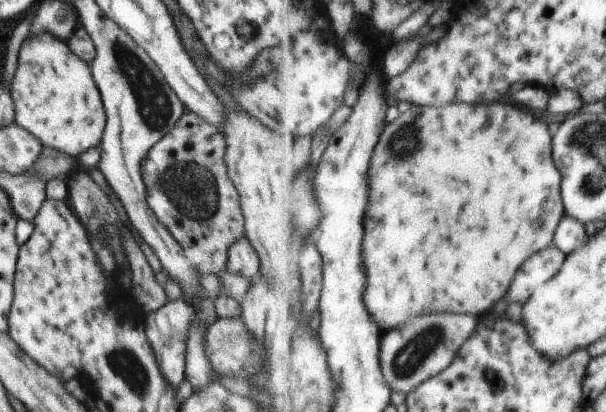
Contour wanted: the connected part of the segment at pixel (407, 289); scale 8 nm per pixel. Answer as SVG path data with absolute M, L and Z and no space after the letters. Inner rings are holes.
M455 102L443 108L435 106L415 106L395 122L391 122L382 132L381 140L372 160L373 174L370 176L370 206L366 214L364 234L364 263L369 274L369 288L365 291L365 302L373 318L380 323L384 332L397 328L399 324L429 312L471 312L483 314L490 312L507 296L509 286L527 258L547 249L554 244L554 234L565 216L564 199L562 198L562 174L553 160L553 136L549 124L535 114L505 102L493 104L463 104ZM421 212L432 212L432 226L421 226Z

